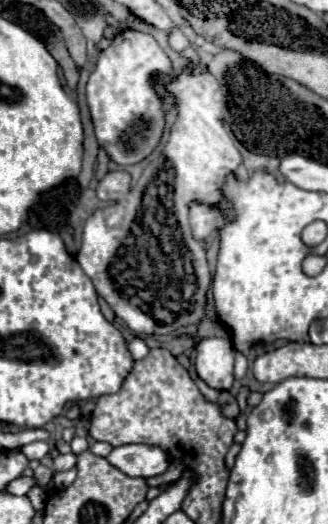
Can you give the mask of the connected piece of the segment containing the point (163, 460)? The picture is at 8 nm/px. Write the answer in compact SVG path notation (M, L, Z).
M125 444L113 448L107 460L127 476L135 476L135 478L159 476L167 472L171 464L167 450L159 446L147 446L147 444Z

